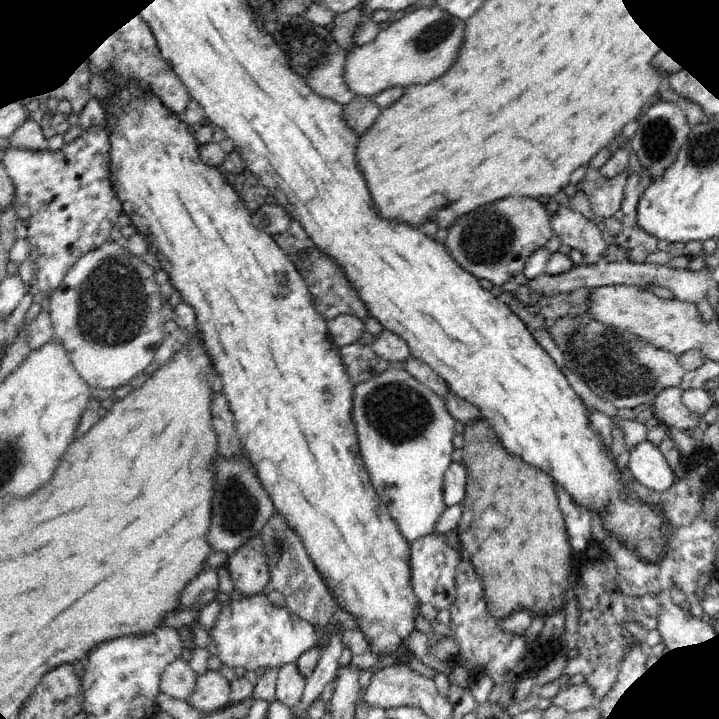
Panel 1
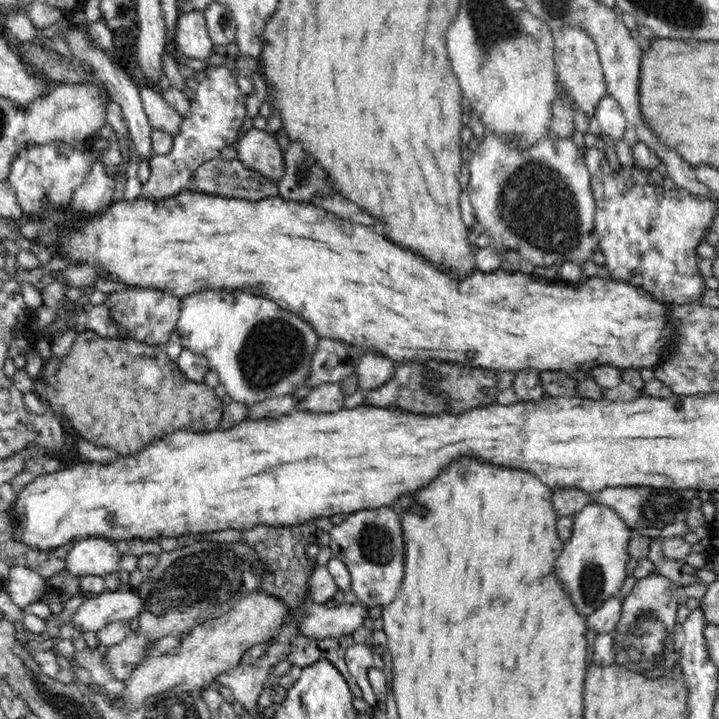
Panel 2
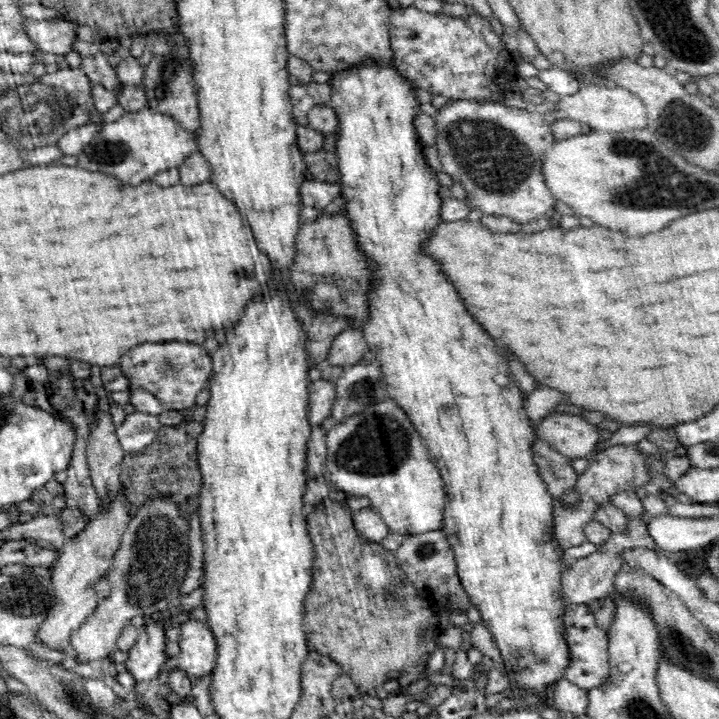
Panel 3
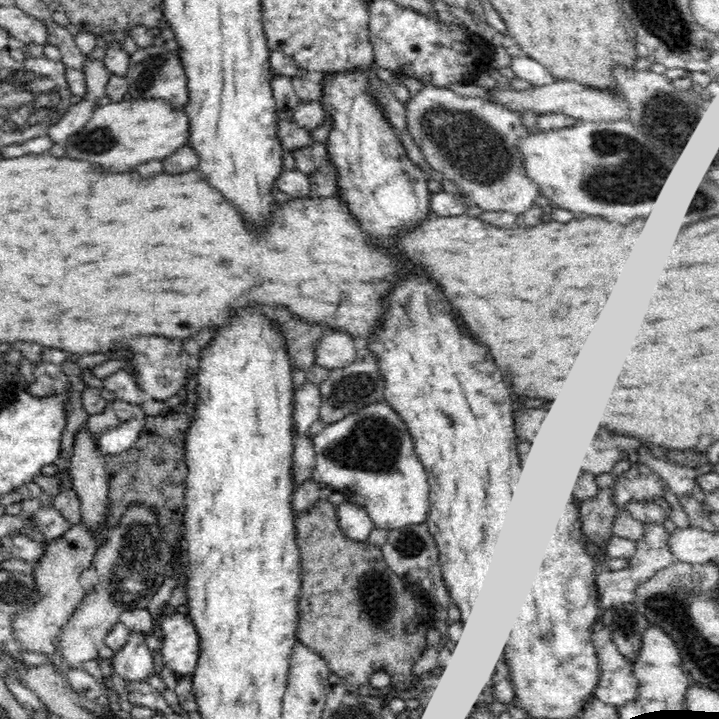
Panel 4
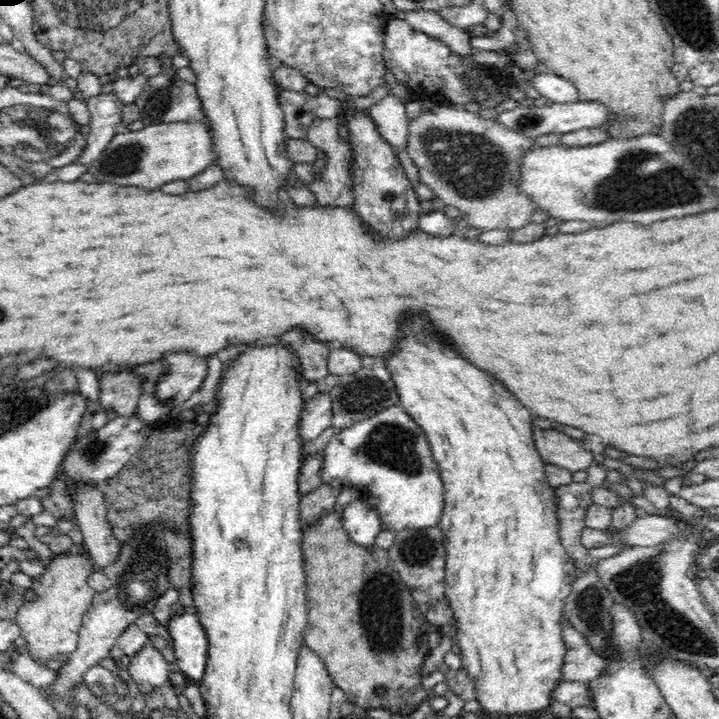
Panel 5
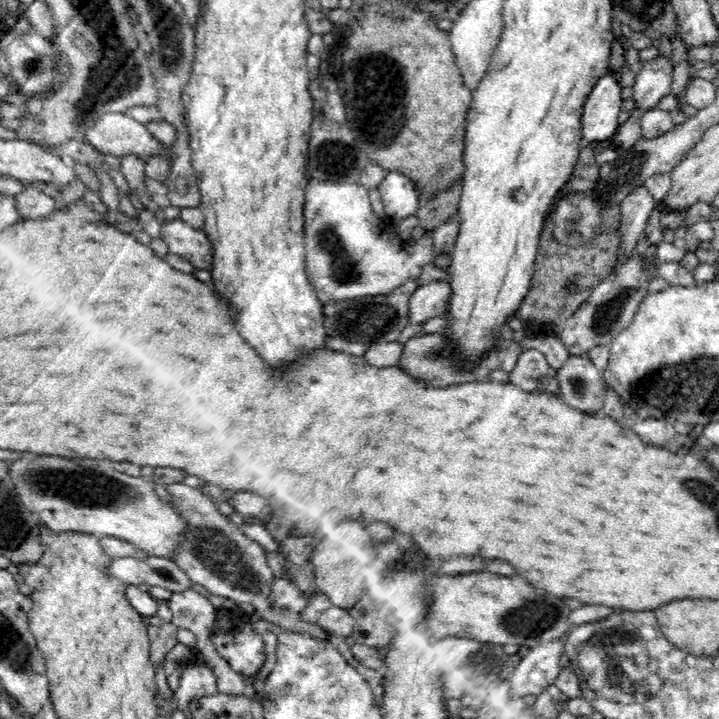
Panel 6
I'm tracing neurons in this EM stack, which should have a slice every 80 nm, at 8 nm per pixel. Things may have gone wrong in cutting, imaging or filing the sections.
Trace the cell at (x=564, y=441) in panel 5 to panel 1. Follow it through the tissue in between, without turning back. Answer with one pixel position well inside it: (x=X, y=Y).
(x=248, y=570)

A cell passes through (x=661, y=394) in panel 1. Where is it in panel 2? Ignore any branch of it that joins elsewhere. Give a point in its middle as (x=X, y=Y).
(x=122, y=604)

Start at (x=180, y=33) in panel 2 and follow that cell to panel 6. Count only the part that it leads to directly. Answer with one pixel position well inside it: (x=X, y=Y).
(x=24, y=161)

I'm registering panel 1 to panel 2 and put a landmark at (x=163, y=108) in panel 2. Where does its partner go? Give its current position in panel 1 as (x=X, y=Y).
(x=285, y=683)

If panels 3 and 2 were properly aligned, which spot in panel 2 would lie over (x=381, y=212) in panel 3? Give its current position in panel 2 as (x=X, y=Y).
(x=501, y=334)

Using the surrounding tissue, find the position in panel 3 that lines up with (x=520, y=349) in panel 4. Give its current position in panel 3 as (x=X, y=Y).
(x=528, y=353)

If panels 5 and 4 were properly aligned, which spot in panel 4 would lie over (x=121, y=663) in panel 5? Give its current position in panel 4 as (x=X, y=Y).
(x=105, y=665)

